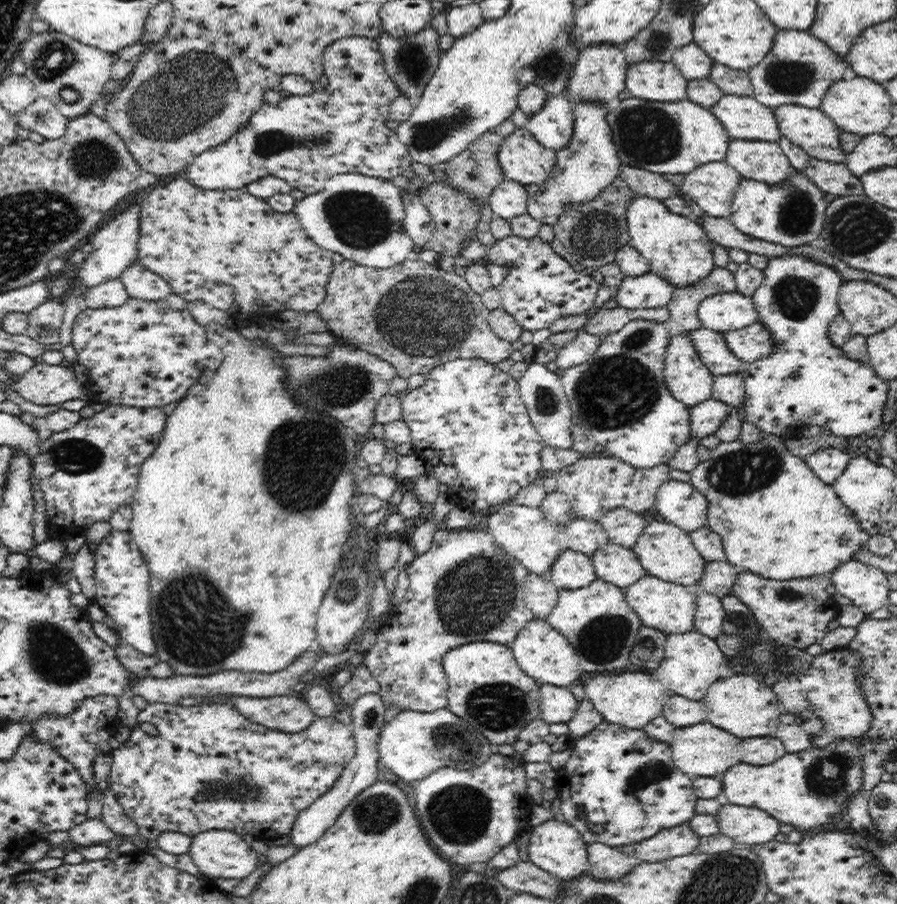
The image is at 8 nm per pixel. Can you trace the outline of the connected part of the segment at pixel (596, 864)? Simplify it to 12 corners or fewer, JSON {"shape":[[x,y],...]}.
{"shape":[[602,843],[587,845],[588,874],[622,878],[641,863]]}

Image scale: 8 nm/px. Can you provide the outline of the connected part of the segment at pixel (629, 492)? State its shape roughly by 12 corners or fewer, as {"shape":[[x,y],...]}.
{"shape":[[583,456],[556,474],[574,517],[655,506],[667,463]]}

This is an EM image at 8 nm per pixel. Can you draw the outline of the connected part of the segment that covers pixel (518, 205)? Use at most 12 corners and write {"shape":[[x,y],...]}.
{"shape":[[503,181],[486,200],[494,216],[527,214],[525,186]]}

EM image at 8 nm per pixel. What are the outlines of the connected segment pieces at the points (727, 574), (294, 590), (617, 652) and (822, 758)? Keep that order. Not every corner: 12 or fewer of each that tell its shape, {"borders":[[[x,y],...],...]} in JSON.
{"borders":[[[727,560],[709,562],[698,584],[722,598],[743,571]],[[208,325],[130,534],[178,675],[317,648],[348,428]],[[598,578],[545,618],[586,672],[622,669],[643,624]],[[848,739],[736,764],[722,799],[814,832],[861,790]]]}

